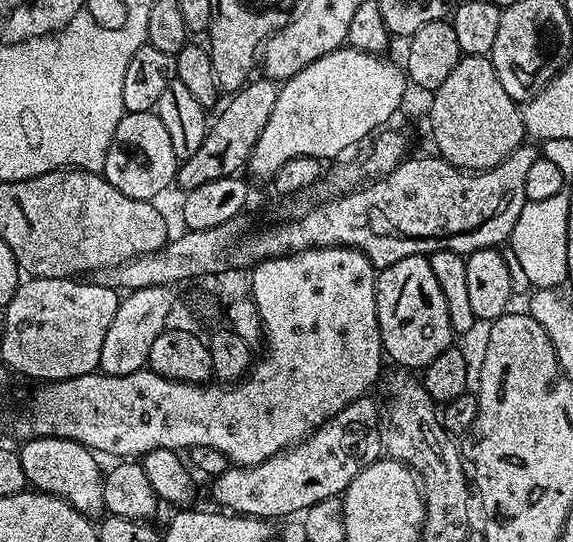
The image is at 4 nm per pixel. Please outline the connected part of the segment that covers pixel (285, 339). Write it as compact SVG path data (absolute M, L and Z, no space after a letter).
M311 248L301 252L291 252L288 256L275 256L269 260L259 261L250 273L252 273L250 299L255 302L257 310L260 311L260 321L264 324L263 348L265 348L264 360L257 359L243 380L237 380L231 386L221 386L216 382L190 384L186 380L168 380L151 370L141 370L134 374L122 374L121 376L106 376L97 370L90 374L82 374L78 378L44 382L37 387L40 389L33 394L32 401L24 408L24 413L17 418L17 434L20 435L20 438L57 436L63 440L76 440L97 454L109 452L110 455L116 456L112 458L136 458L155 448L189 450L194 446L212 446L225 455L229 465L238 468L249 468L258 462L266 462L266 458L279 452L285 452L293 444L299 444L301 440L305 440L315 428L321 428L329 418L337 416L350 402L365 395L369 391L368 387L375 382L380 374L380 360L385 359L385 354L384 347L380 344L378 314L376 313L376 277L378 272L368 261L366 254L362 254L356 248Z

